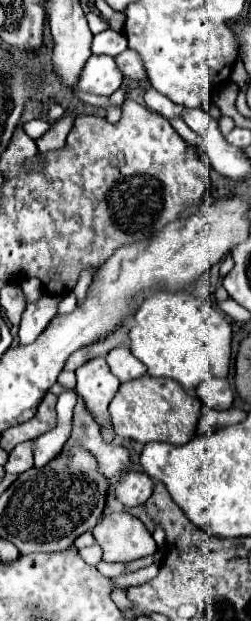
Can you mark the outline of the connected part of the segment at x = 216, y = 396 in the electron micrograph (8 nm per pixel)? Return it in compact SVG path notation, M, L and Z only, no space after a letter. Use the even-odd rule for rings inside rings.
M209 378L197 388L197 396L213 410L227 410L233 404L233 390L225 378Z

